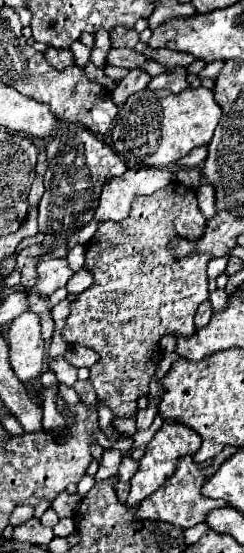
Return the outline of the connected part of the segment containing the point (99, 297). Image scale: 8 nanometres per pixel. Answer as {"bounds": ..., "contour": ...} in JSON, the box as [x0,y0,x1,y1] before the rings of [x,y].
{"bounds":[63,182,211,418],"contour":[[[173,182],[155,194],[137,196],[133,200],[131,214],[123,222],[101,222],[95,236],[87,244],[85,266],[91,270],[95,282],[89,290],[81,292],[77,300],[73,300],[63,338],[69,344],[87,346],[101,356],[101,360],[91,368],[89,382],[95,386],[97,398],[109,406],[115,416],[131,418],[137,414],[137,398],[149,392],[149,382],[161,360],[159,340],[167,334],[189,338],[197,330],[193,318],[199,304],[209,298],[207,264],[211,258],[207,254],[173,258],[173,254],[169,254],[169,244],[173,238],[189,238],[189,242],[201,238],[205,222],[207,220],[197,206],[195,190],[183,186],[181,182]]]}

